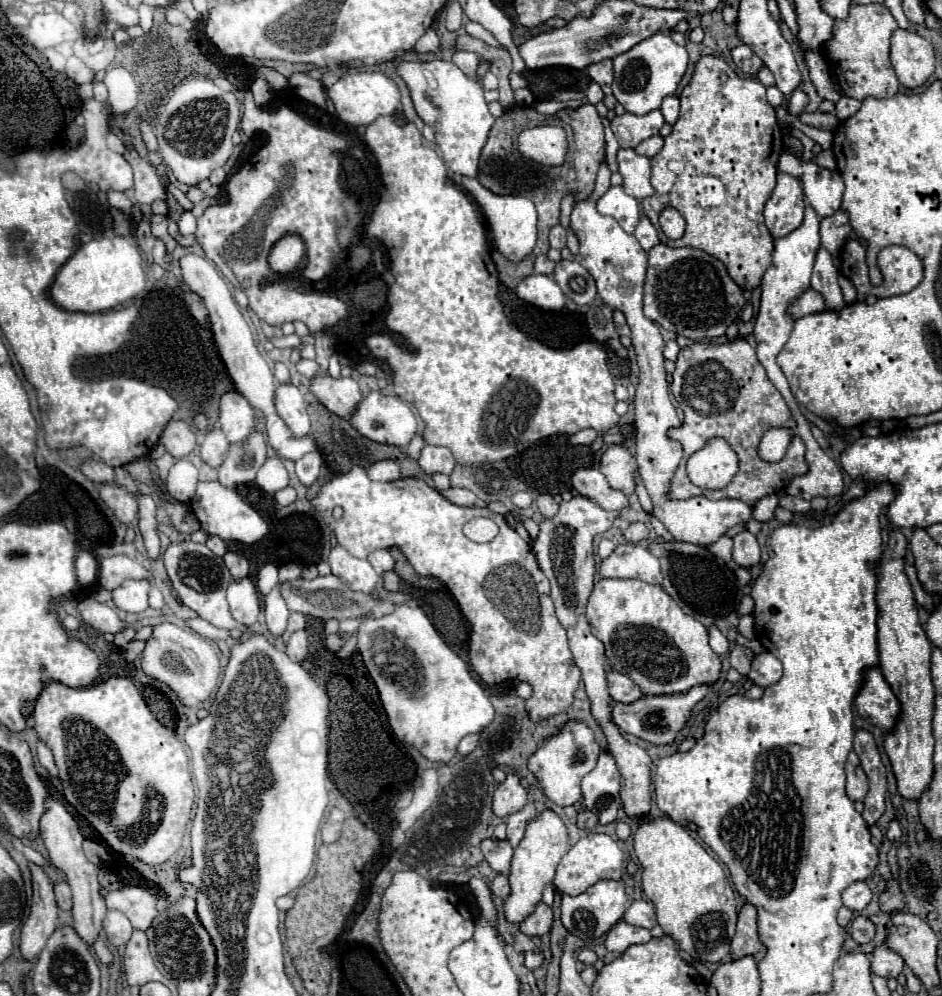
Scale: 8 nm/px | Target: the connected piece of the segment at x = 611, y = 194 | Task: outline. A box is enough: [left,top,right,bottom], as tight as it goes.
[596,186,640,234]

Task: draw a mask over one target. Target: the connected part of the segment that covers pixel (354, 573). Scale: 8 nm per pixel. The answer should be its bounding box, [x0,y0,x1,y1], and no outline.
[328,546,378,592]

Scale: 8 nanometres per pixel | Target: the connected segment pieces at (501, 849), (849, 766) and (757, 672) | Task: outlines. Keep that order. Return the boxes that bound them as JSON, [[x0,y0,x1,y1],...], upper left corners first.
[[482,840,512,876],[846,750,868,800],[748,652,782,688]]

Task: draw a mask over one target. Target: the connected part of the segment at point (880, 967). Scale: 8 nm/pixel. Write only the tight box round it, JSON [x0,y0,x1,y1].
[872,946,904,978]

